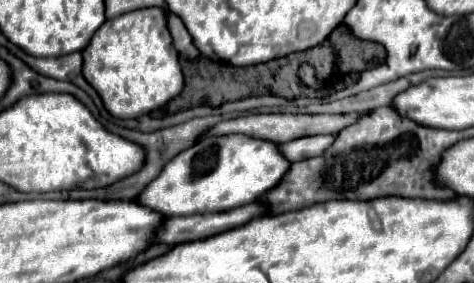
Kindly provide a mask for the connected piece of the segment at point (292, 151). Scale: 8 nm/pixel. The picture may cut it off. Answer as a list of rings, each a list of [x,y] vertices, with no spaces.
[[[323,134],[323,136],[307,136],[307,138],[297,138],[291,142],[285,142],[281,146],[281,152],[285,154],[287,160],[297,162],[297,160],[305,160],[305,158],[313,158],[323,154],[333,142],[335,142],[335,134]]]

